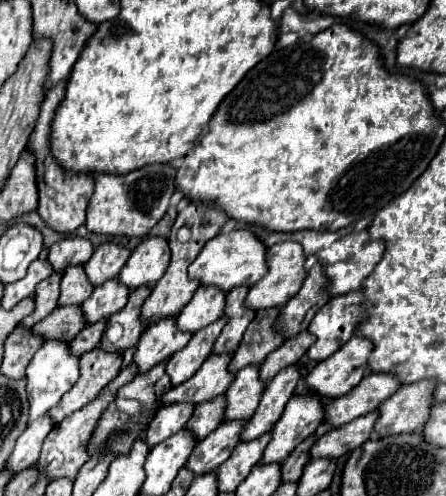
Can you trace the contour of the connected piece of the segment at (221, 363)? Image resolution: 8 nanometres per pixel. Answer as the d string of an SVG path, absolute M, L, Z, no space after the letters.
M209 356L203 366L191 376L187 382L173 386L167 394L163 394L161 404L175 404L175 402L191 402L201 404L211 398L225 394L229 384L233 382L233 374L227 370L231 356Z

